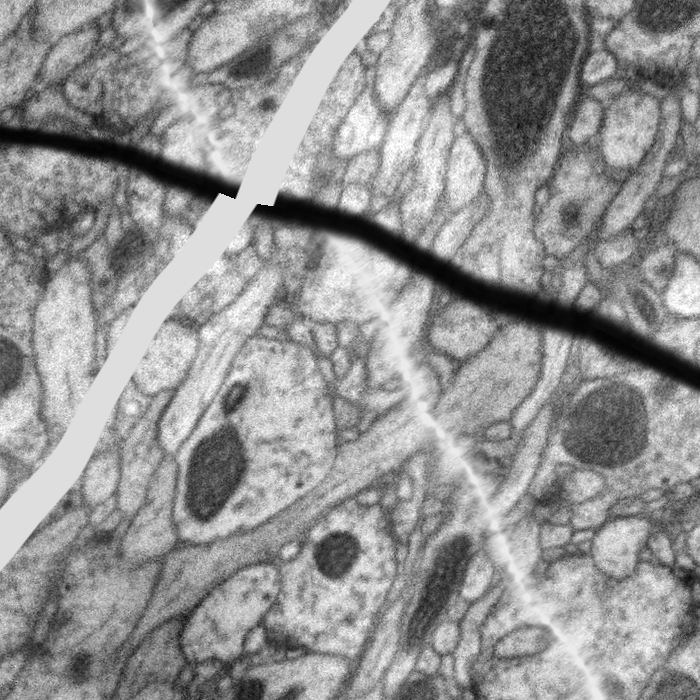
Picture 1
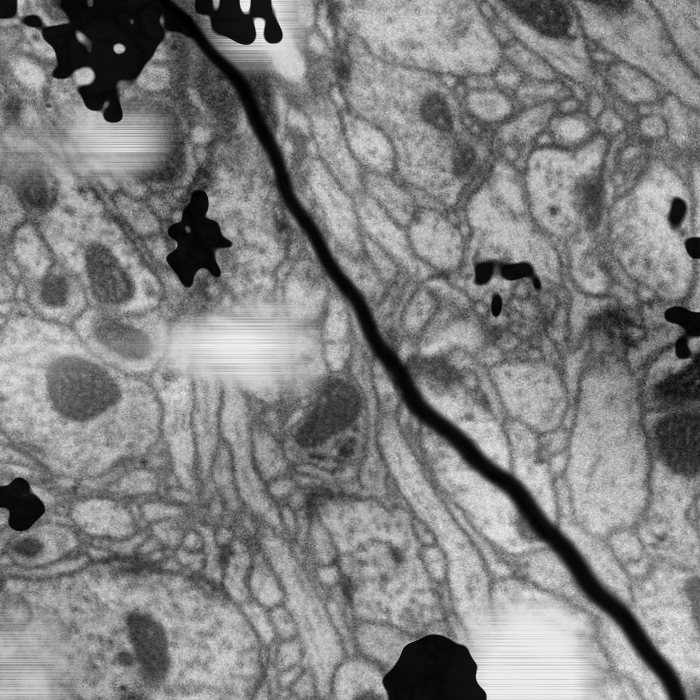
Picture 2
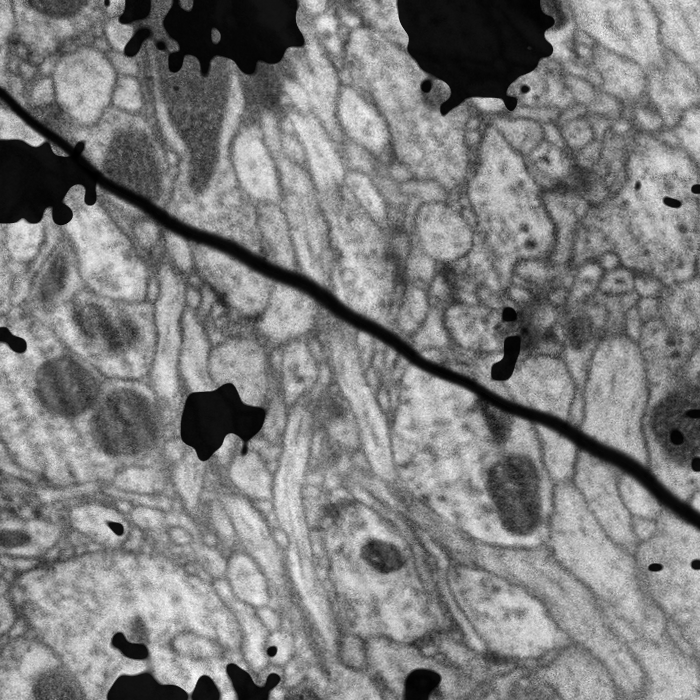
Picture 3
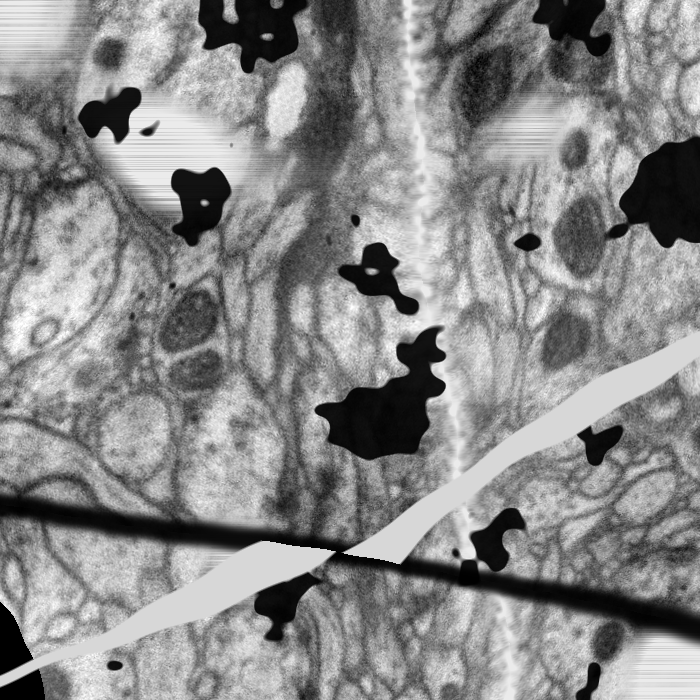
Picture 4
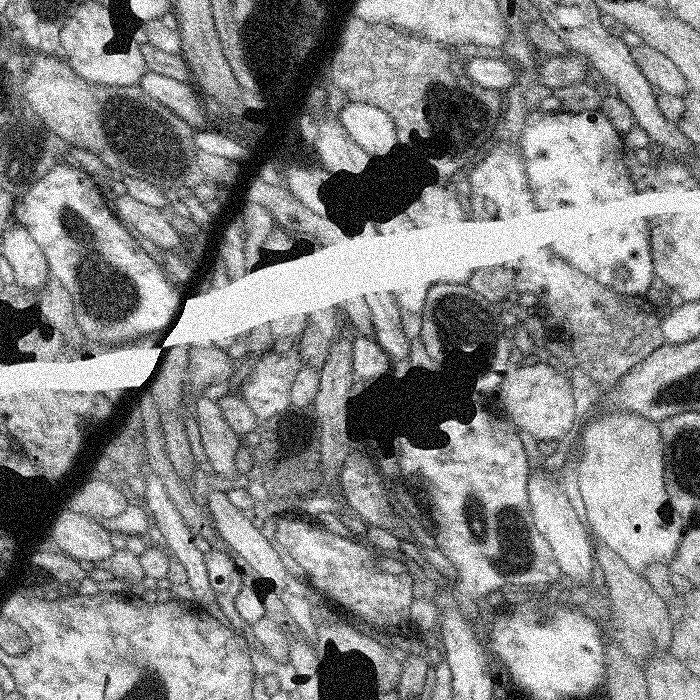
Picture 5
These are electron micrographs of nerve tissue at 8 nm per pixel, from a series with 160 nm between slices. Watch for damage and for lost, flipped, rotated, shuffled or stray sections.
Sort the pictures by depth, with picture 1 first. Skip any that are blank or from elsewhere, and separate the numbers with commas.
1, 3, 2, 5, 4

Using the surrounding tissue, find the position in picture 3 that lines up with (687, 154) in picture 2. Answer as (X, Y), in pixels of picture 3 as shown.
(692, 153)

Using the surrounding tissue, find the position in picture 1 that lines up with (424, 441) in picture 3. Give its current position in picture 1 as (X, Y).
(294, 432)

